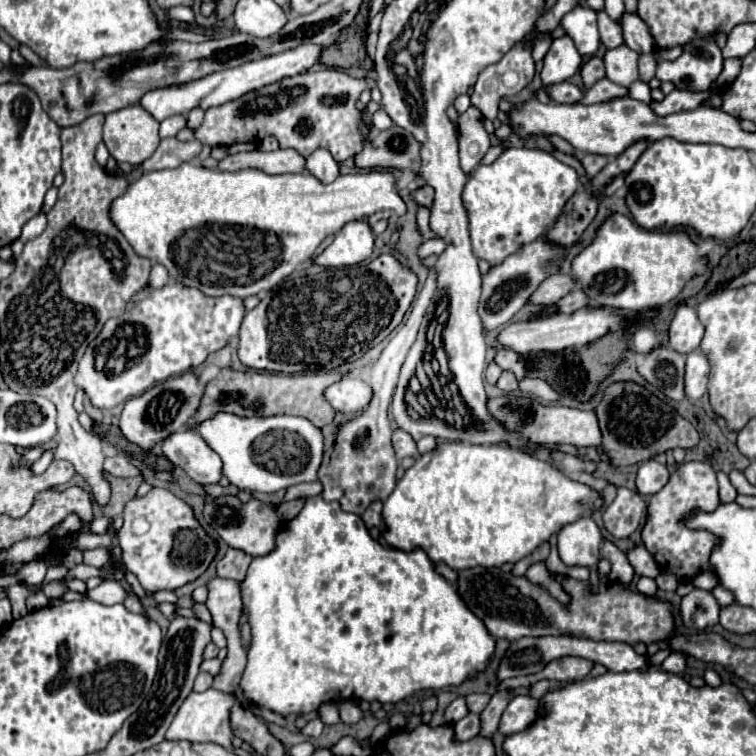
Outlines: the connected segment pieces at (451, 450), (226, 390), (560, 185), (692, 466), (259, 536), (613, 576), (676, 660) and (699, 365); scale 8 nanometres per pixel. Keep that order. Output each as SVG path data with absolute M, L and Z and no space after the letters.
M441 443L433 451L421 455L415 461L415 465L405 471L405 475L397 483L395 491L383 503L383 521L385 521L385 527L387 527L383 537L385 537L387 545L391 545L395 549L401 549L401 551L411 551L413 547L421 547L433 563L443 561L443 563L447 563L455 571L461 571L465 567L477 567L477 565L481 565L481 567L501 567L503 563L517 563L517 561L525 559L541 543L549 541L549 537L553 533L559 533L561 527L577 521L583 513L593 513L593 511L597 511L601 507L603 507L603 495L599 491L591 489L585 483L569 479L563 471L559 471L557 467L553 467L551 463L547 463L547 461L543 461L539 457L533 457L529 453L515 451L515 449L509 449L509 447L485 447L485 445L467 445L467 443Z
M221 369L219 375L207 383L197 413L187 421L187 429L195 429L199 423L215 417L217 413L233 413L237 417L273 417L273 415L299 415L307 417L313 425L325 427L333 423L335 411L325 401L323 391L337 383L343 373L259 373L259 371L233 371Z
M507 149L495 163L479 165L461 195L469 215L469 235L475 257L489 265L499 265L505 257L519 253L523 245L535 241L551 227L577 189L579 177L575 169L539 149Z
M689 461L681 463L679 469L671 475L669 483L649 499L649 515L643 527L643 545L655 557L663 571L677 575L679 583L693 581L701 571L709 569L709 551L713 549L713 535L707 531L687 531L681 527L681 515L689 515L693 507L701 507L703 511L713 511L719 503L717 475L715 469L705 461Z
M221 495L217 499L207 499L203 507L203 525L217 531L217 535L233 549L241 549L249 555L267 555L273 551L277 527L281 525L275 509L261 503L259 499L249 499L241 503L237 495Z
M603 541L601 547L601 557L605 557L611 563L611 573L609 573L609 581L619 583L619 585L629 585L633 581L633 567L627 561L627 555L621 553L611 541Z
M671 653L663 663L661 663L661 669L669 671L669 673L675 673L675 675L683 675L685 671L685 659L679 655L679 653Z
M693 351L687 355L685 365L685 397L689 401L697 401L707 391L709 379L709 363L701 351Z

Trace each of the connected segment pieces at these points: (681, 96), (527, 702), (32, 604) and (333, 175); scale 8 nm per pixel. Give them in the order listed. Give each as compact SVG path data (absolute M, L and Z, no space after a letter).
M671 91L663 101L655 101L651 105L651 109L657 113L657 115L671 115L671 113L677 113L677 111L689 111L693 107L699 107L705 99L709 97L709 91L701 93L701 95L693 95L693 91Z
M529 695L513 697L501 715L499 733L511 735L511 733L525 731L525 727L529 727L537 719L539 711L541 711L539 699L533 699Z
M35 591L27 597L27 609L29 611L37 611L37 609L43 609L45 605L49 603L49 599L43 595L43 591Z
M317 149L307 157L307 171L311 171L319 181L331 183L339 177L339 163L331 157L329 151Z

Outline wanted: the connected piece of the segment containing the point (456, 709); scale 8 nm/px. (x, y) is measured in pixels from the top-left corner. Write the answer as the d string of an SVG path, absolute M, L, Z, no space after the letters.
M457 697L444 711L446 721L457 722L469 713L464 697Z

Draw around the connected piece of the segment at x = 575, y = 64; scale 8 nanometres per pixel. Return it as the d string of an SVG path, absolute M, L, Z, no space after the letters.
M571 37L555 39L541 69L543 87L551 87L555 83L567 81L581 69L581 65L583 65L583 57L575 49Z

